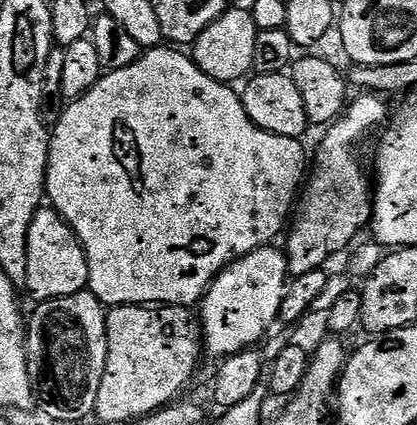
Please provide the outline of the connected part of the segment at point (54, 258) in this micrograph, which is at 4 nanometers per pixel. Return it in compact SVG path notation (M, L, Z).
M53 207L38 209L36 218L28 230L28 274L26 275L27 293L35 296L35 301L55 300L68 294L87 291L90 282L86 251L78 241L78 235L70 229L70 224Z

